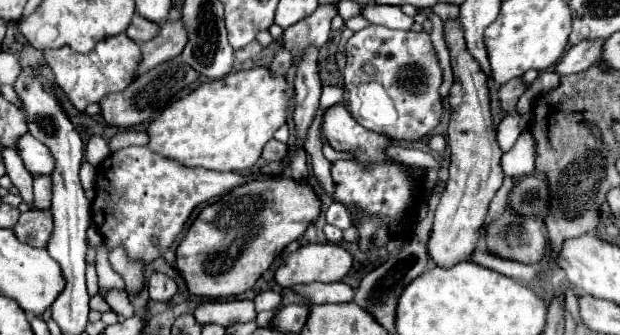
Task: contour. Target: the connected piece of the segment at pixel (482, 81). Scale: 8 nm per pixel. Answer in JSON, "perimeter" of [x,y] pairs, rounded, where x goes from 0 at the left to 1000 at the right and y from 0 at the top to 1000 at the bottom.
{"perimeter":[[[742,57],[716,63],[716,122],[726,152],[729,218],[732,218],[732,254],[726,260],[726,284],[723,284],[726,534],[700,648],[690,749],[703,791],[729,797],[742,779],[755,779],[761,749],[768,743],[774,713],[774,678],[781,672],[781,648],[787,630],[787,606],[810,552],[813,510],[806,499],[810,445],[800,421],[800,379],[794,373],[787,230],[752,146],[748,87],[742,75]]]}

